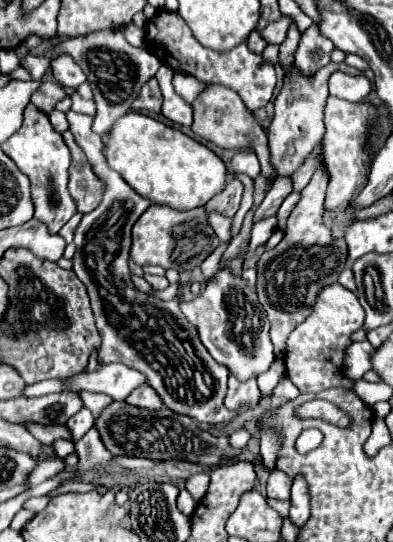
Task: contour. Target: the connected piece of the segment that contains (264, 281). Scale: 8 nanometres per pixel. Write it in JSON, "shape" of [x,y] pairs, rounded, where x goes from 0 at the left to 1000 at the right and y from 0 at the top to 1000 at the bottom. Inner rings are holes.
{"shape":[[[809,310],[799,317],[789,339],[766,352],[766,367],[733,402],[728,430],[718,439],[718,446],[697,461],[672,465],[662,472],[662,480],[656,480],[656,520],[651,520],[651,535],[656,535],[662,561],[682,576],[682,590],[692,598],[692,605],[687,605],[687,627],[697,635],[697,653],[702,653],[702,664],[697,668],[723,668],[723,642],[728,642],[733,616],[763,594],[779,590],[779,583],[794,576],[794,561],[799,561],[804,546],[814,542],[814,535],[830,531],[830,528],[840,528],[840,524],[850,524],[860,517],[865,502],[880,494],[880,483],[885,483],[885,458],[880,458],[875,443],[870,439],[865,443],[845,439],[840,421],[819,410],[830,343],[835,343],[835,325],[830,325],[824,310]]]}

